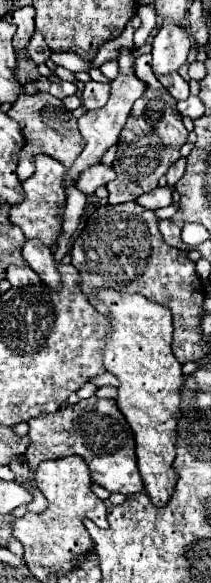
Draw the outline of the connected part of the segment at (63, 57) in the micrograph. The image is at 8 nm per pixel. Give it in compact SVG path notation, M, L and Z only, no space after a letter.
M53 52L51 54L51 60L57 64L57 66L63 66L71 72L79 72L79 70L91 70L93 68L93 62L81 58L79 54L75 52Z

